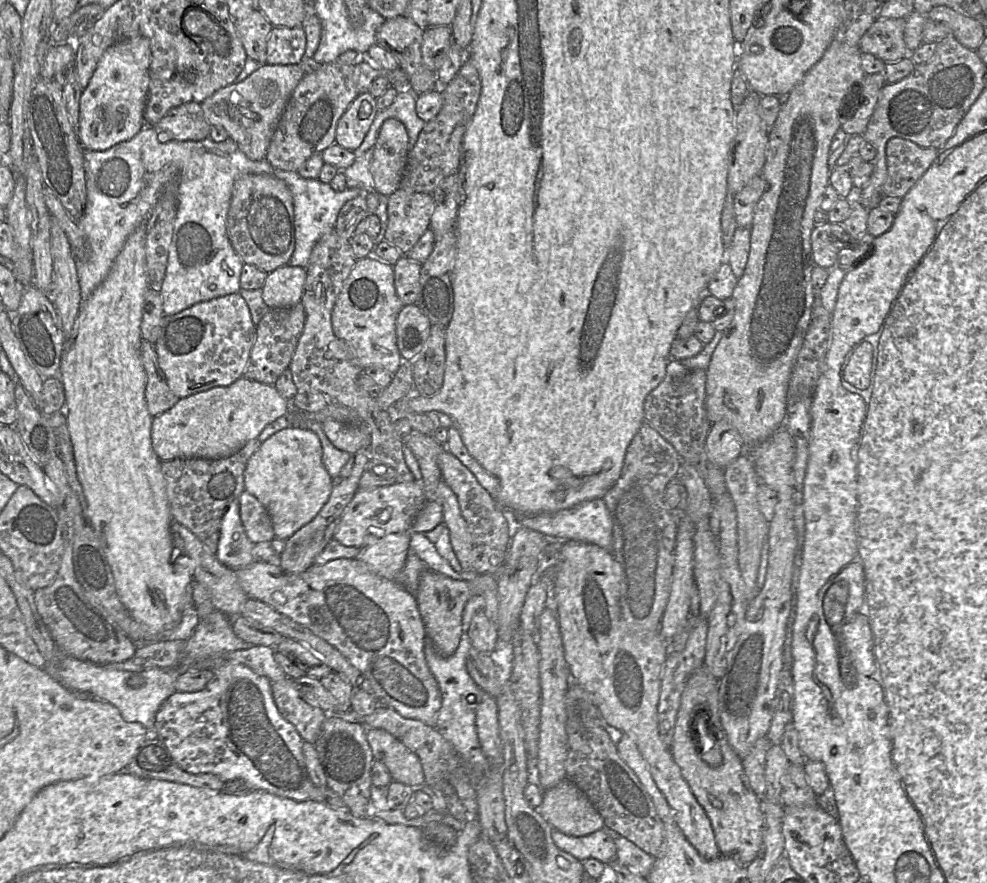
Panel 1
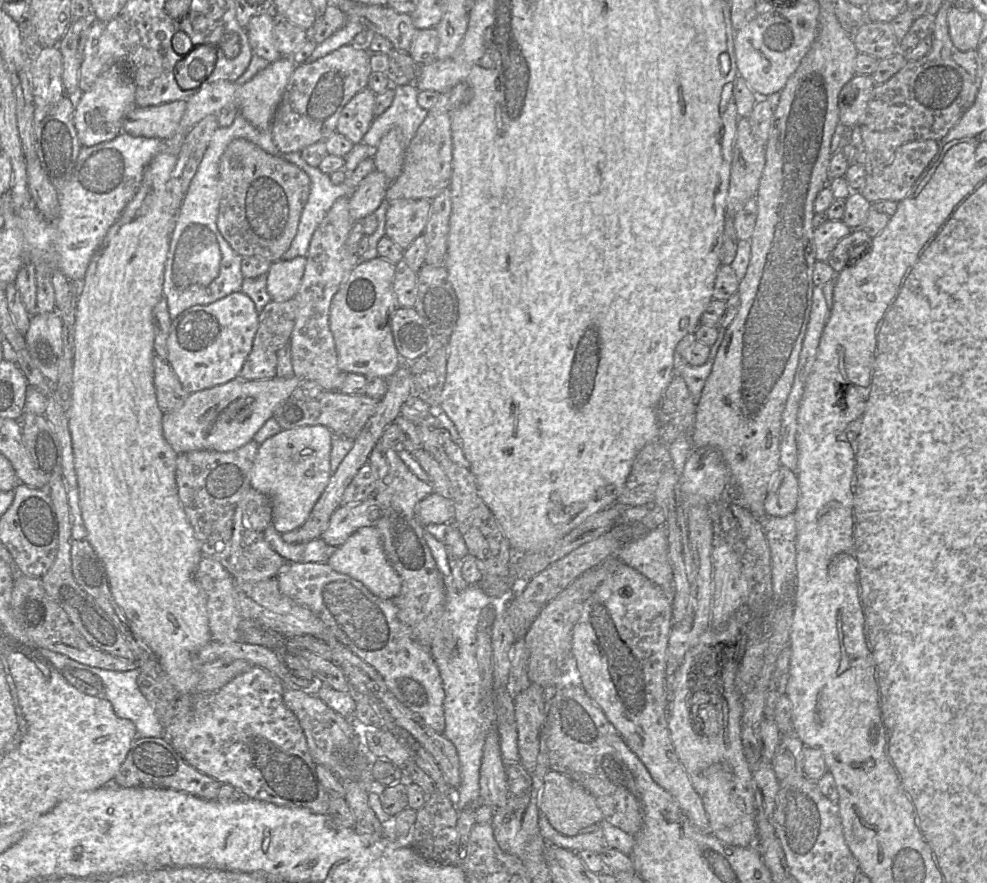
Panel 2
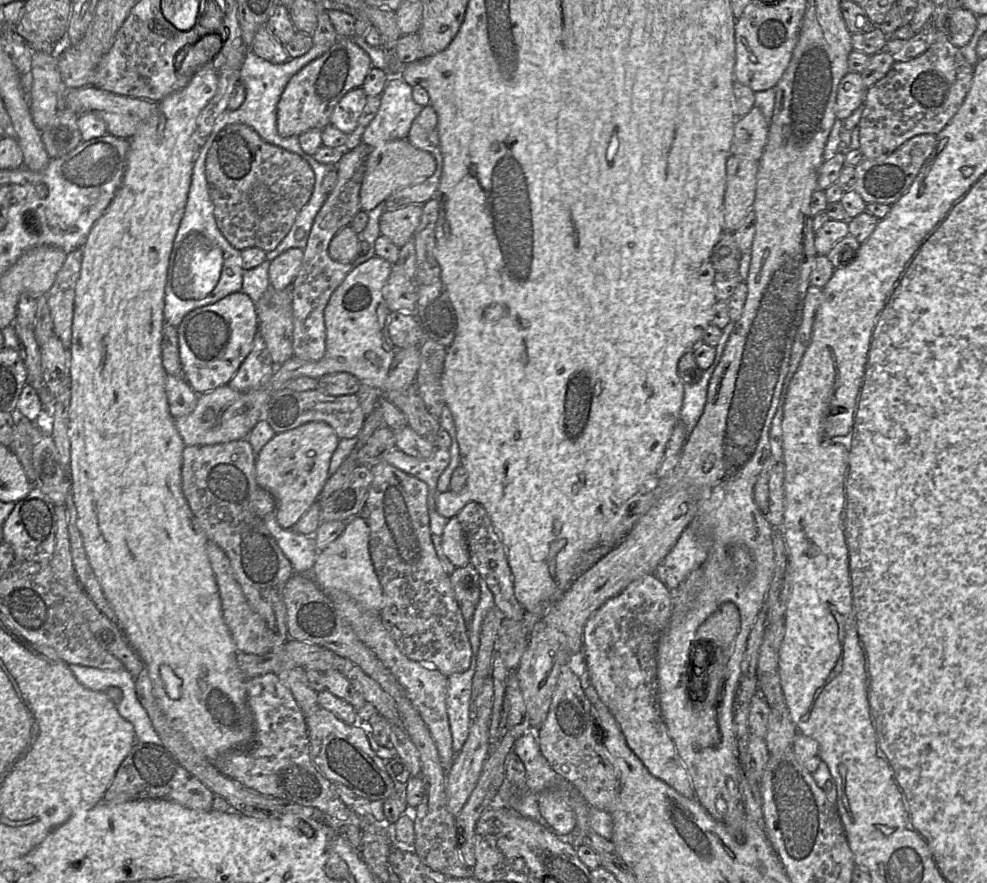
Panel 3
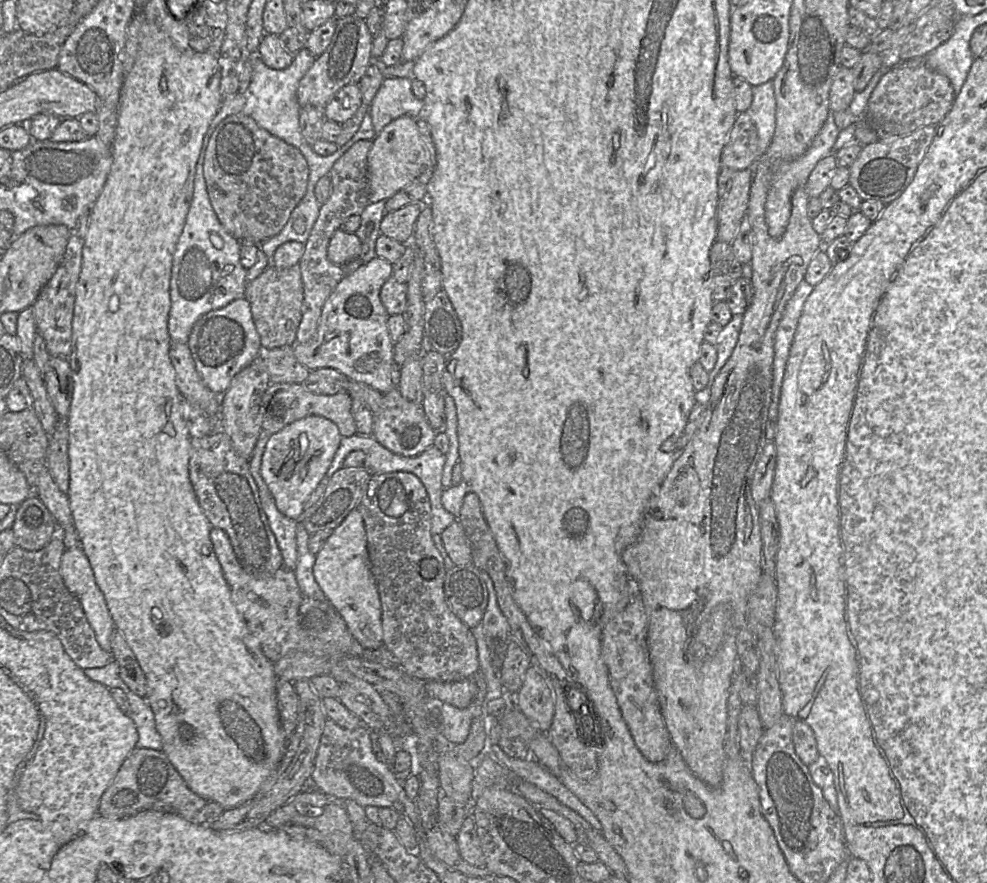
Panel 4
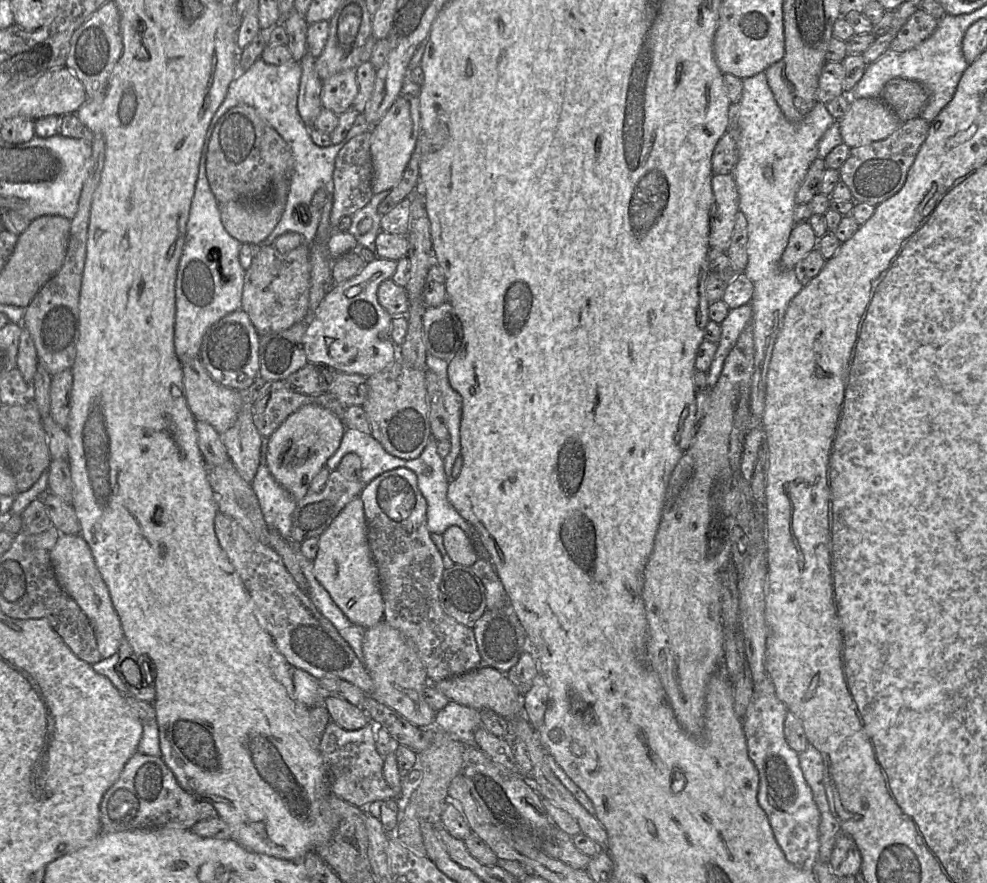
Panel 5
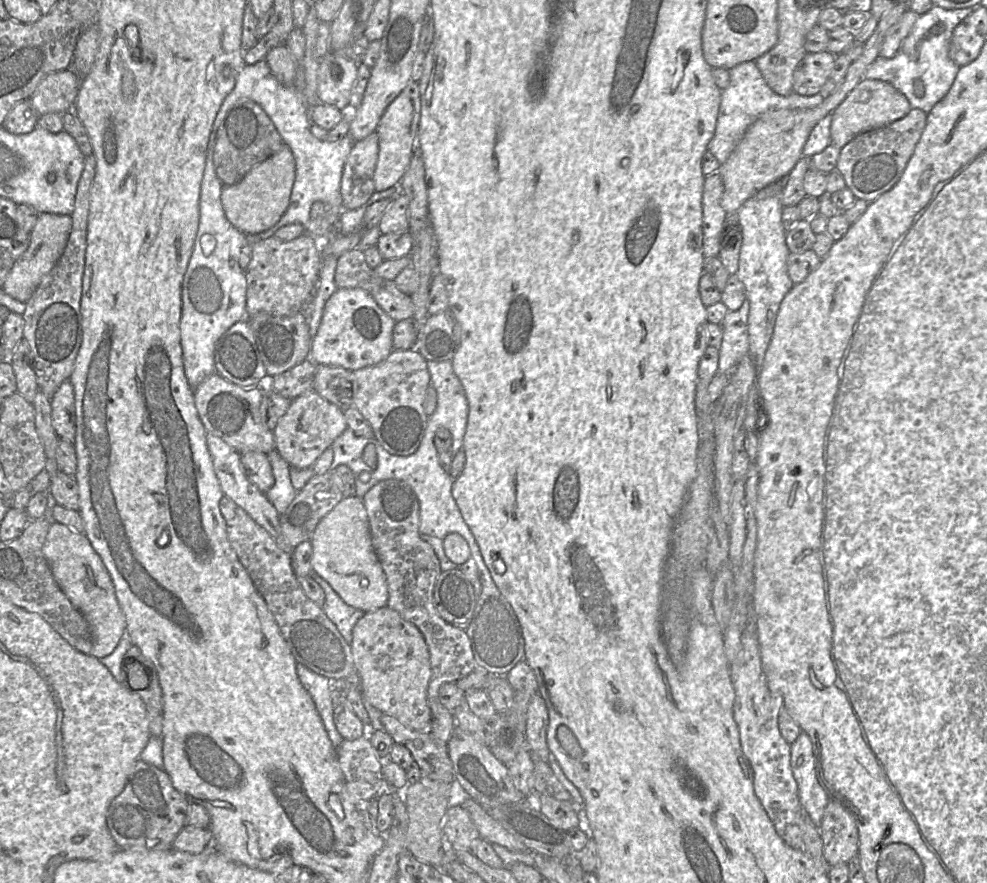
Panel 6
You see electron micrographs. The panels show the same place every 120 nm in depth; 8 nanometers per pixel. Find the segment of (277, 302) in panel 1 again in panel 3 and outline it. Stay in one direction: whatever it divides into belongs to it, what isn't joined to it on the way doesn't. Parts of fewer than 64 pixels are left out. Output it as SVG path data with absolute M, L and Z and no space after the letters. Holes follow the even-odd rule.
M290 248L270 262L269 285L275 290L291 287L301 266L303 251Z

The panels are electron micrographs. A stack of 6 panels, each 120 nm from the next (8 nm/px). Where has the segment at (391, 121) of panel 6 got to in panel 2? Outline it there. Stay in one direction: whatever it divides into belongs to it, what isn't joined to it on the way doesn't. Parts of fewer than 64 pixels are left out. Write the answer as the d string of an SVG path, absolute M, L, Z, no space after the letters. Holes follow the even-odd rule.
M376 169L359 183L349 200L349 214L354 222L374 214L384 201L390 184L388 178Z

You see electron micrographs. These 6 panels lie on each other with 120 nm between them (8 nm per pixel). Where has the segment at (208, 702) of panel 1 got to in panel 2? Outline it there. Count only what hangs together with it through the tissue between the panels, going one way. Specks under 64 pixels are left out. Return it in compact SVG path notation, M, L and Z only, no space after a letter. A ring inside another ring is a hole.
M252 666L246 672L236 676L225 686L214 692L193 693L191 696L179 697L176 701L176 714L171 723L164 727L164 736L179 755L199 772L212 777L221 784L228 784L236 788L240 795L254 800L270 802L290 808L306 808L317 814L329 814L331 796L319 780L316 763L313 760L304 731L295 714L283 702L286 687L282 681L271 672L257 666Z

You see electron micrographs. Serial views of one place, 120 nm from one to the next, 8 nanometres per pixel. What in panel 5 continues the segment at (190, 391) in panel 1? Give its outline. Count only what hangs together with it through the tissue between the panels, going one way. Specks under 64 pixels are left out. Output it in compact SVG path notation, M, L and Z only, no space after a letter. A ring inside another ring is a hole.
M239 309L213 324L202 339L199 359L211 378L219 384L242 391L259 377L259 339L247 313Z

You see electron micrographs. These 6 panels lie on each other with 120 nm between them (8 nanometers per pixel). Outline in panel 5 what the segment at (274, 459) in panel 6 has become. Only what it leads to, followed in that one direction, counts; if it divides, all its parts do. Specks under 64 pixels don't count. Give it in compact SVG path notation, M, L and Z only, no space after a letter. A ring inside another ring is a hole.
M262 437L260 464L250 483L255 491L266 524L290 540L292 514L297 502L272 476L267 466L268 439Z

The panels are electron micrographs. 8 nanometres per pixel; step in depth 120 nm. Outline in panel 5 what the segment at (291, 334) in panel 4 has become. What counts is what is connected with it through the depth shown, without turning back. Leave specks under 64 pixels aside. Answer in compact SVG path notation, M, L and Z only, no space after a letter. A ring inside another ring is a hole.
M302 244L288 253L280 253L274 245L262 246L245 272L242 306L259 336L281 332L304 321L310 293L309 246Z

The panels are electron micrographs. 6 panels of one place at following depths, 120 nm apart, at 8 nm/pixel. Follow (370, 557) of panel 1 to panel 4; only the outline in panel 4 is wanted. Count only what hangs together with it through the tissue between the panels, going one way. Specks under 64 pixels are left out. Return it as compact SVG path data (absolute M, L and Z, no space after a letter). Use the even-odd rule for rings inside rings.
M357 508L349 512L316 554L313 575L360 645L370 650L383 646L381 601L371 570L363 517Z

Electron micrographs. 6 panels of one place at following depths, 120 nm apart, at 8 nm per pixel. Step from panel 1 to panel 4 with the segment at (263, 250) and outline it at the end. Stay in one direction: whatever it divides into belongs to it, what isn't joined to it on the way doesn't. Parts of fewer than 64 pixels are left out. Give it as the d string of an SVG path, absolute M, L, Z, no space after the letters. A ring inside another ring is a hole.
M242 113L226 117L214 131L204 160L204 178L214 212L225 230L243 244L262 244L280 233L292 211L304 197L309 167L294 146L273 136Z

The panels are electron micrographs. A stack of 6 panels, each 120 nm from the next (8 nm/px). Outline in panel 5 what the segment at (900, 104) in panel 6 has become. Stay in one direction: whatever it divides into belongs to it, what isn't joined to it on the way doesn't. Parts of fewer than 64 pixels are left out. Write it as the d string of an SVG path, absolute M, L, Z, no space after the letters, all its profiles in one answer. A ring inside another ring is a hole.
M850 98L847 112L837 122L850 149L883 140L902 124L879 98Z

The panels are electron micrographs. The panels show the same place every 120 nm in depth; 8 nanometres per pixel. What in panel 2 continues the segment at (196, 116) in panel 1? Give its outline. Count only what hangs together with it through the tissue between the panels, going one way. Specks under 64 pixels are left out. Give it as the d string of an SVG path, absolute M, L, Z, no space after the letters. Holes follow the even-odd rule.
M185 100L145 108L137 106L124 118L122 133L168 140L177 133L185 110Z

